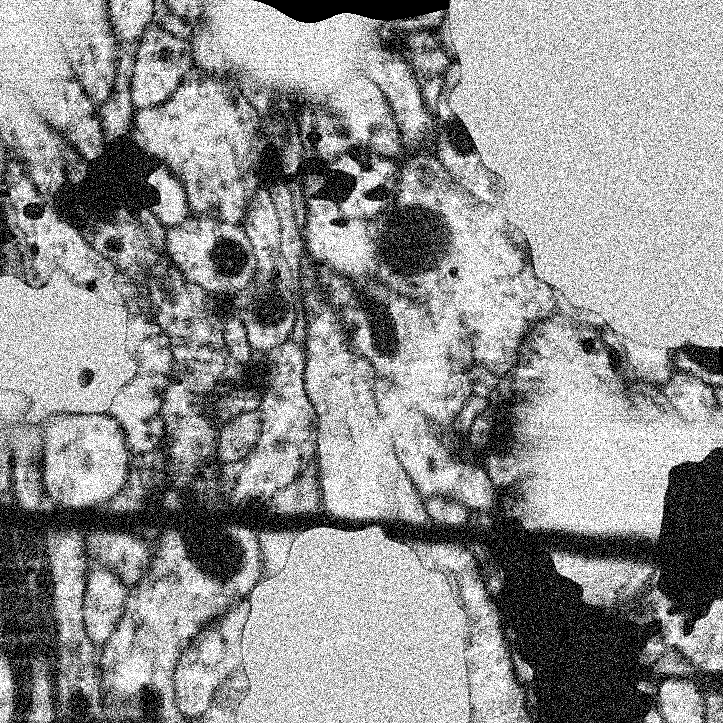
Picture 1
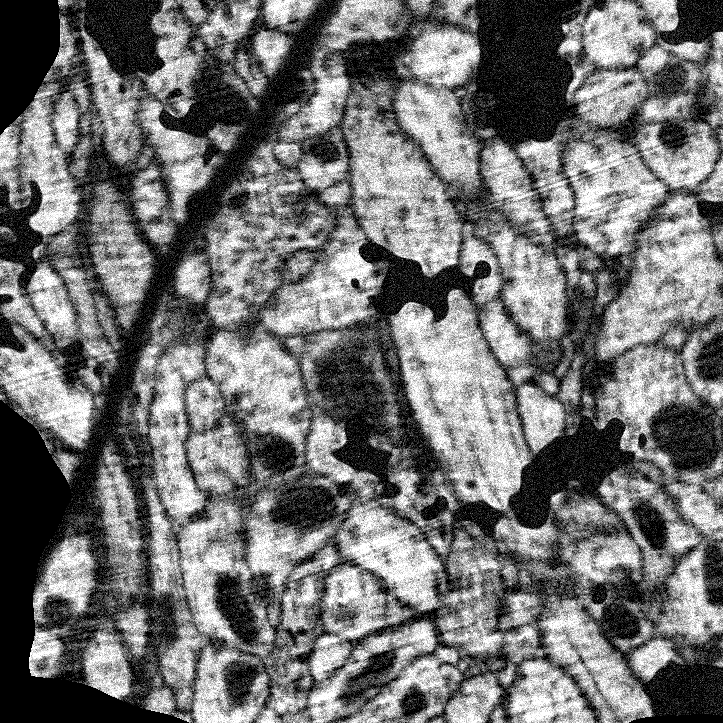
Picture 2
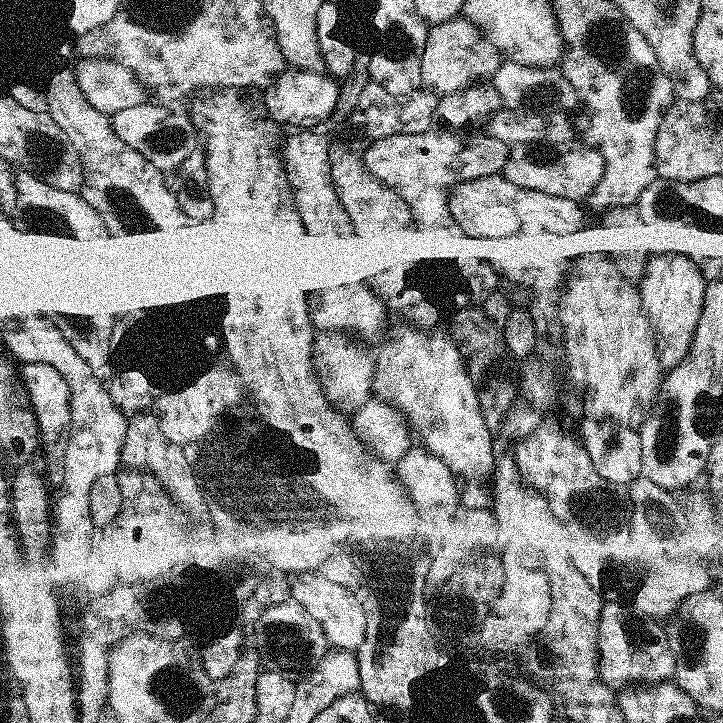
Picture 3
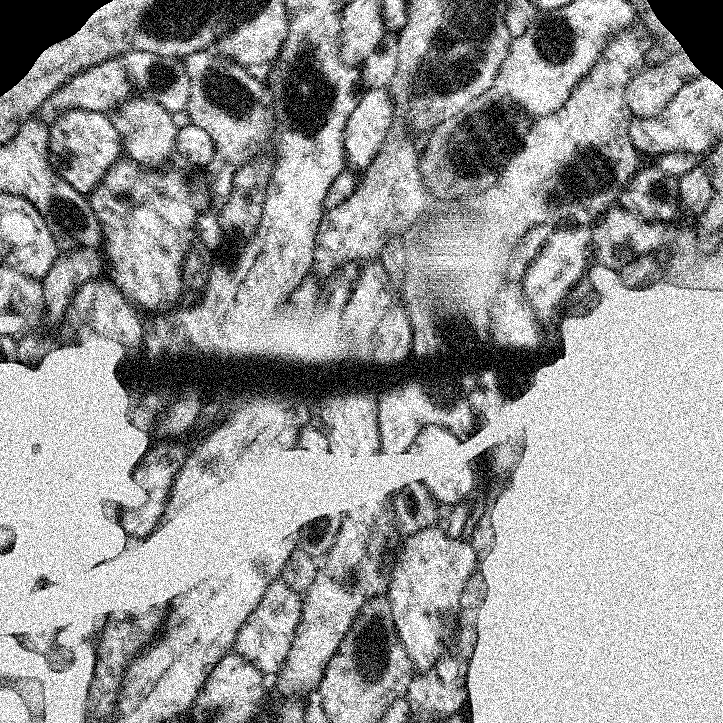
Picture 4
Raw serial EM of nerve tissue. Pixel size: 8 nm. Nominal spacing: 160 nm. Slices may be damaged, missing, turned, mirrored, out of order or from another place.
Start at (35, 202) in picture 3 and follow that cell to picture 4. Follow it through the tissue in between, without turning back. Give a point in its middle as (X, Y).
(424, 593)

